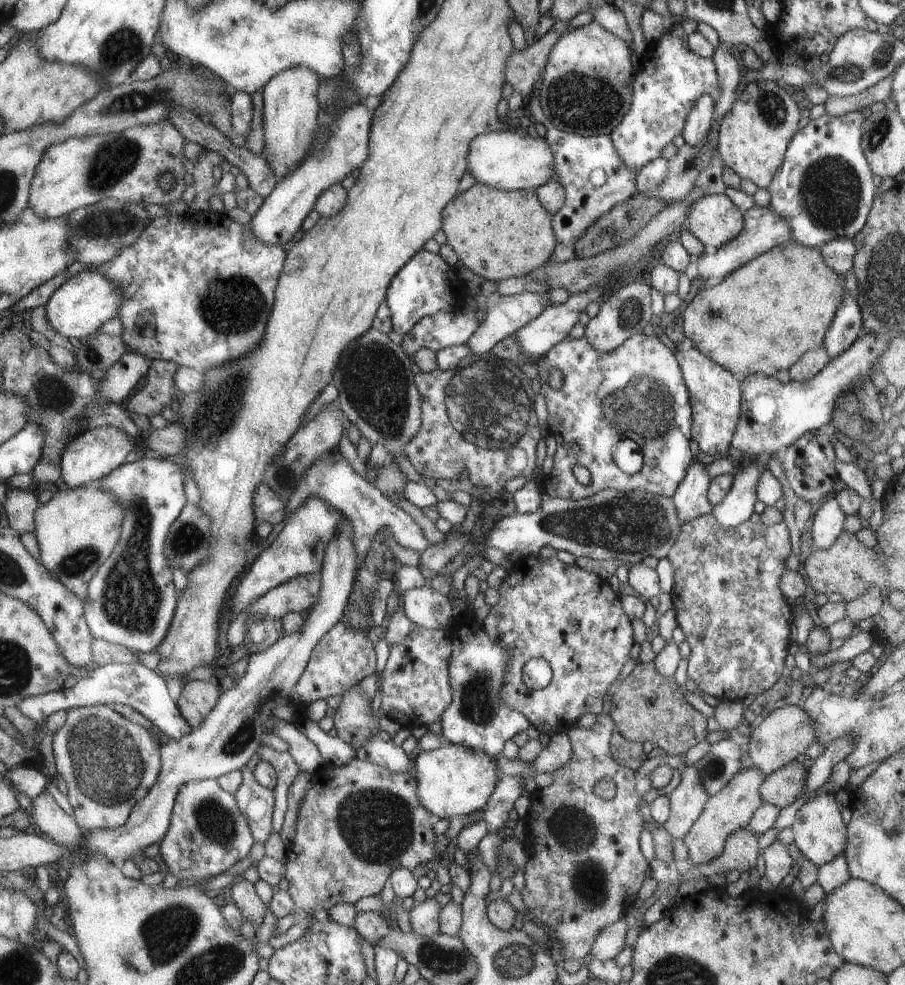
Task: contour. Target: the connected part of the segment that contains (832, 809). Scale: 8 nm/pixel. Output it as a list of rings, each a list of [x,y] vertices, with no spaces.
[[[832,793],[816,796],[799,808],[792,828],[794,844],[808,860],[818,867],[829,863],[838,854],[846,851],[846,824],[840,818],[840,808]]]

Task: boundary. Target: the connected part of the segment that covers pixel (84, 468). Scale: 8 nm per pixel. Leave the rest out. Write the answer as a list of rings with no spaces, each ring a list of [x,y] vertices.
[[[96,427],[76,436],[65,448],[63,456],[63,478],[72,489],[98,485],[111,472],[124,464],[128,452],[133,449],[135,442],[124,429],[118,427]]]

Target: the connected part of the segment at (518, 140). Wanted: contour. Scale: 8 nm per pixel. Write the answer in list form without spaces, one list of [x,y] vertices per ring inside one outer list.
[[[509,128],[502,131],[492,131],[480,135],[470,146],[470,154],[467,156],[467,170],[476,178],[478,183],[488,185],[503,191],[520,189],[537,189],[544,186],[552,177],[554,172],[554,152],[546,138],[538,136],[537,138],[520,136],[515,130]]]

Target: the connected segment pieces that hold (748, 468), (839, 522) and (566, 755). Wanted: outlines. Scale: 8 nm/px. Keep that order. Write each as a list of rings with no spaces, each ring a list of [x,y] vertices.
[[[758,458],[751,461],[735,476],[730,492],[720,504],[714,506],[711,512],[725,527],[732,528],[742,524],[754,512],[754,504],[757,501],[757,484],[763,472],[756,464]]]
[[[836,497],[827,500],[814,514],[812,524],[813,549],[828,548],[843,531],[845,512]]]
[[[556,733],[550,736],[550,742],[532,762],[534,772],[553,773],[571,757],[571,740],[568,733]]]

